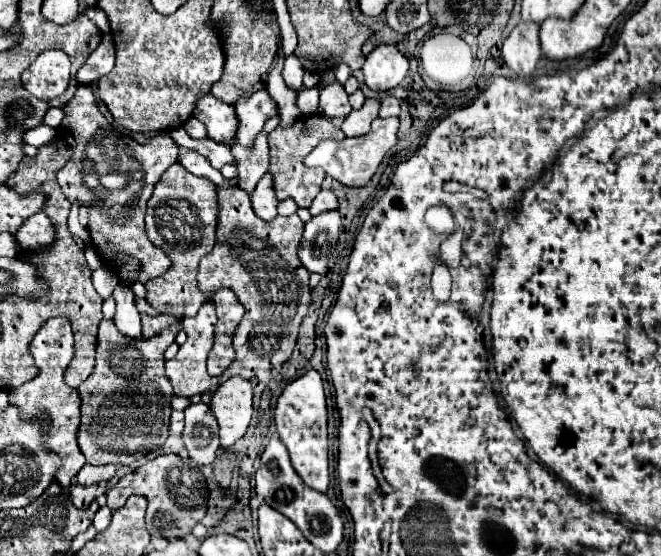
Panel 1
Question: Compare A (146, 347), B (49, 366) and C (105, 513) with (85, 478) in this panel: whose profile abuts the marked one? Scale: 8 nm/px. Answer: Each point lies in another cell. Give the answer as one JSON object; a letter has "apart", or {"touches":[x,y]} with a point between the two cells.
{"A":{"touches":[101,464]},"B":{"touches":[77,472]},"C":"apart"}

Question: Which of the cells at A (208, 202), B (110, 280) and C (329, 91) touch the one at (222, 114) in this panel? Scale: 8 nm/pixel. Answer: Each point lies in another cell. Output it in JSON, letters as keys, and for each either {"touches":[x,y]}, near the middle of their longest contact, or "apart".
{"A":"apart","B":"apart","C":"apart"}

